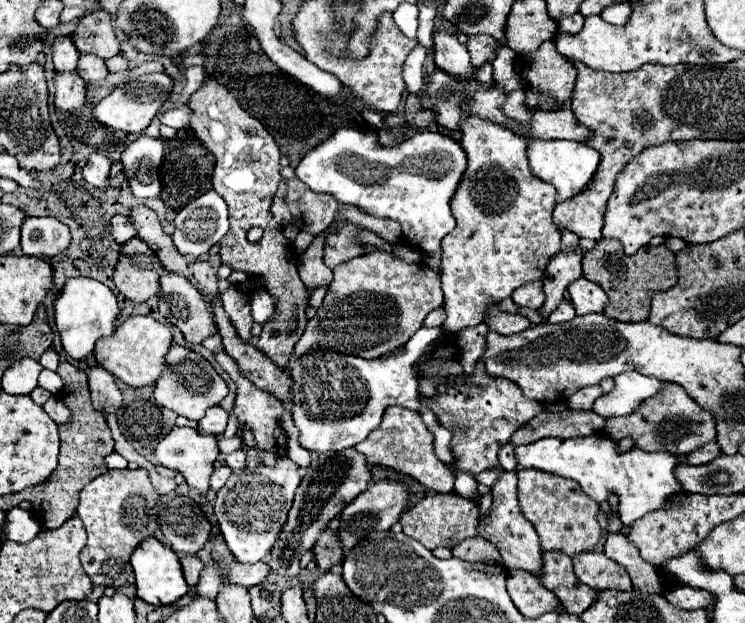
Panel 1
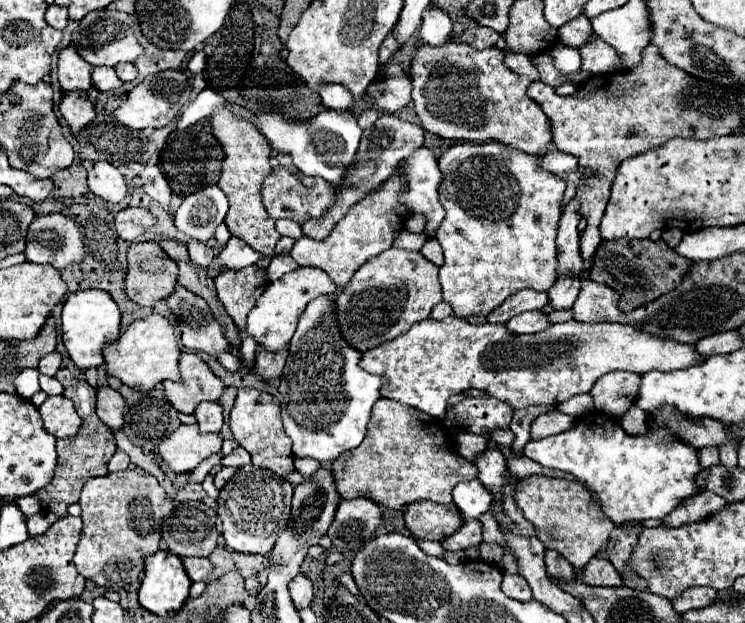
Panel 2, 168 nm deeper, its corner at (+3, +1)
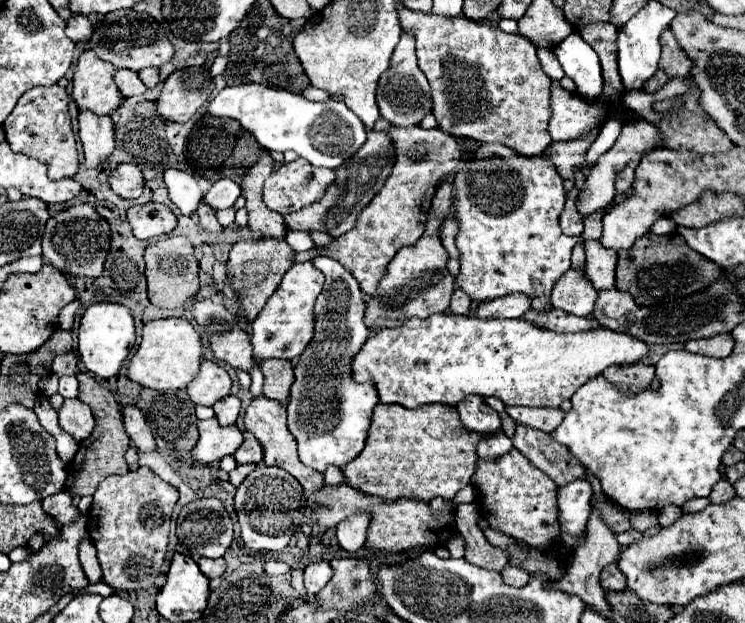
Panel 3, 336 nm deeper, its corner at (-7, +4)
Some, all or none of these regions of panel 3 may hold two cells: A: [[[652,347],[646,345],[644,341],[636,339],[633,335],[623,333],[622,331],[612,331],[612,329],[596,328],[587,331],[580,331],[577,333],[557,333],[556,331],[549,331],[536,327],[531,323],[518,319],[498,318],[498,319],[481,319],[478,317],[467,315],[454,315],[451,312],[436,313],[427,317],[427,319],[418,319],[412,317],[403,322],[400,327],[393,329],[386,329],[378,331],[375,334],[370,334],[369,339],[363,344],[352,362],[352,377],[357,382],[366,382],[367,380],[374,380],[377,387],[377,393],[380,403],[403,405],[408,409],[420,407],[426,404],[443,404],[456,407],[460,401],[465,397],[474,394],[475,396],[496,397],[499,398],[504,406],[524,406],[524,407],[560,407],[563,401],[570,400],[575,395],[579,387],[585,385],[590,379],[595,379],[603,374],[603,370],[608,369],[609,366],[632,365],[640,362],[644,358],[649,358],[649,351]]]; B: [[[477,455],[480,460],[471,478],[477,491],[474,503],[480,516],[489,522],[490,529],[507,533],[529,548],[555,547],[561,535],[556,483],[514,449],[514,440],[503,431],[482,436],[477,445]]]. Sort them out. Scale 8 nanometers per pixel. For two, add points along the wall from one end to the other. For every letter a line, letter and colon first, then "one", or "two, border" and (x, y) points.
A: one
B: two, border (513, 448), (495, 460), (480, 460)

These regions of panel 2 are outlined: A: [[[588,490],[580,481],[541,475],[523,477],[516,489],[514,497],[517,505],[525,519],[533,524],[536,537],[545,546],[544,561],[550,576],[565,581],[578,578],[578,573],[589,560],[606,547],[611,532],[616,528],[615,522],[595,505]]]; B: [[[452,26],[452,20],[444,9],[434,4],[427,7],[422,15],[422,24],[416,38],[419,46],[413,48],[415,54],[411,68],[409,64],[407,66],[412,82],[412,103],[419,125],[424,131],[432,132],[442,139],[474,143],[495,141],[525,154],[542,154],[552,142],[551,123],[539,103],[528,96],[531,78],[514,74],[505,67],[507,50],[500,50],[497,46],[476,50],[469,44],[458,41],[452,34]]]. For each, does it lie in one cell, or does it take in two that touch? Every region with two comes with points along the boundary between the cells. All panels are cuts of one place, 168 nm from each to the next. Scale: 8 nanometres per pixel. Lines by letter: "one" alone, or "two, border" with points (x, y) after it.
A: two, border (546, 549), (550, 548), (558, 551), (578, 572)
B: two, border (417, 37), (419, 36), (431, 46), (440, 45), (453, 37)

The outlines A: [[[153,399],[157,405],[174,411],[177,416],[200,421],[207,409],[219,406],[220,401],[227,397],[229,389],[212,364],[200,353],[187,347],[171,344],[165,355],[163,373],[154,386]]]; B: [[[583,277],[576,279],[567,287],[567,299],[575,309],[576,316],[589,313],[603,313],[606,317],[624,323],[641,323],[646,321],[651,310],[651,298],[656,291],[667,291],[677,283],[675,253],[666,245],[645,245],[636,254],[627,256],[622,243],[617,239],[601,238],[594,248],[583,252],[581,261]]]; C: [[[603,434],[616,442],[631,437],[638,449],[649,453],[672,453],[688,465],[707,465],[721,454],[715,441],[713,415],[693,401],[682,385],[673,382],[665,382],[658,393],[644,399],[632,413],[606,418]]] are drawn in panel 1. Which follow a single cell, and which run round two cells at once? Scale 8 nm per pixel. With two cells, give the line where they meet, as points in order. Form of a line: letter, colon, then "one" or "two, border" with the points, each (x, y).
A: one
B: two, border (583, 277), (595, 282), (606, 294), (603, 312)
C: two, border (714, 440), (712, 439), (688, 452), (681, 459)

